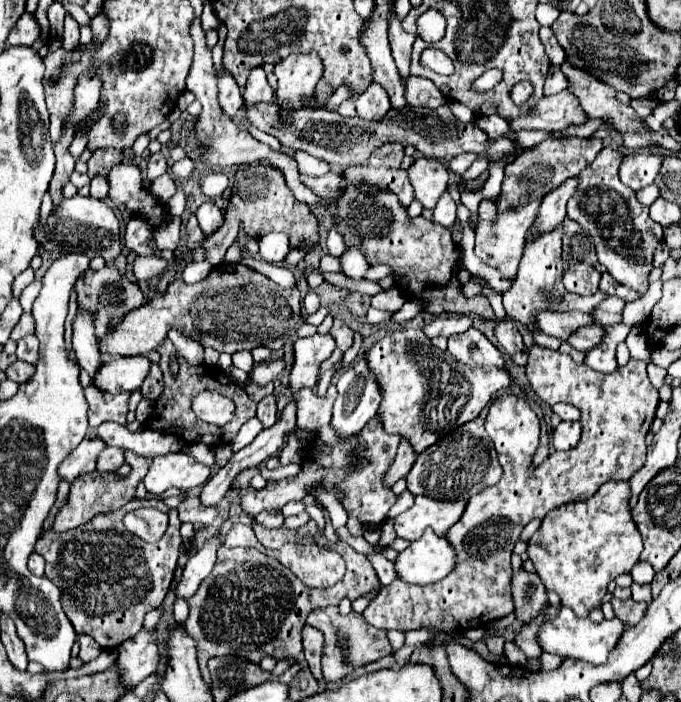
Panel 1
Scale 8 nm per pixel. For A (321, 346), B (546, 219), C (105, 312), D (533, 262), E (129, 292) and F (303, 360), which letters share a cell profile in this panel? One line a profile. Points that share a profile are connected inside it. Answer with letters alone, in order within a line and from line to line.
A F
B
C E
D

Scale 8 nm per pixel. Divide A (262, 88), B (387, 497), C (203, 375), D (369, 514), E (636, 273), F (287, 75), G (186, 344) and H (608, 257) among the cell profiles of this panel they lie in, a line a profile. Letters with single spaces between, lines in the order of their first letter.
A
B D
C
E H
F
G

